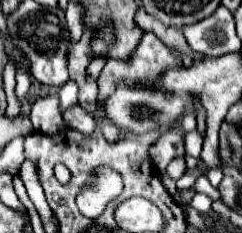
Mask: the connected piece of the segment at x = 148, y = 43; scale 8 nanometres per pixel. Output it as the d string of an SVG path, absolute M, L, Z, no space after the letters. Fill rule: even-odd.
M143 33L135 53L127 61L123 59L107 59L101 75L99 75L99 115L105 117L103 113L103 97L111 93L111 85L123 77L125 81L139 81L139 77L147 77L147 73L155 73L155 69L167 69L167 65L181 67L179 59L175 59L169 51L169 47L159 41L153 33Z

